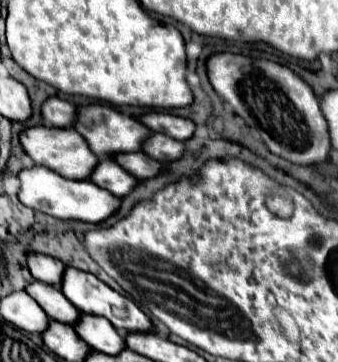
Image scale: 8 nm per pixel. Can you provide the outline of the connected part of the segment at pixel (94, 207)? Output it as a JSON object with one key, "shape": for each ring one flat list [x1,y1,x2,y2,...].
{"shape":[[44,166,26,168,20,172,18,178,22,184,20,194,18,194,22,204,26,204,38,212,44,212,48,216,54,216,54,218,100,224,100,222,108,220,112,214,116,214,120,208,120,198,116,198,108,190,96,186,94,182,90,182,90,180,82,180,82,182,68,180,68,178,56,174,54,170,48,170]]}

